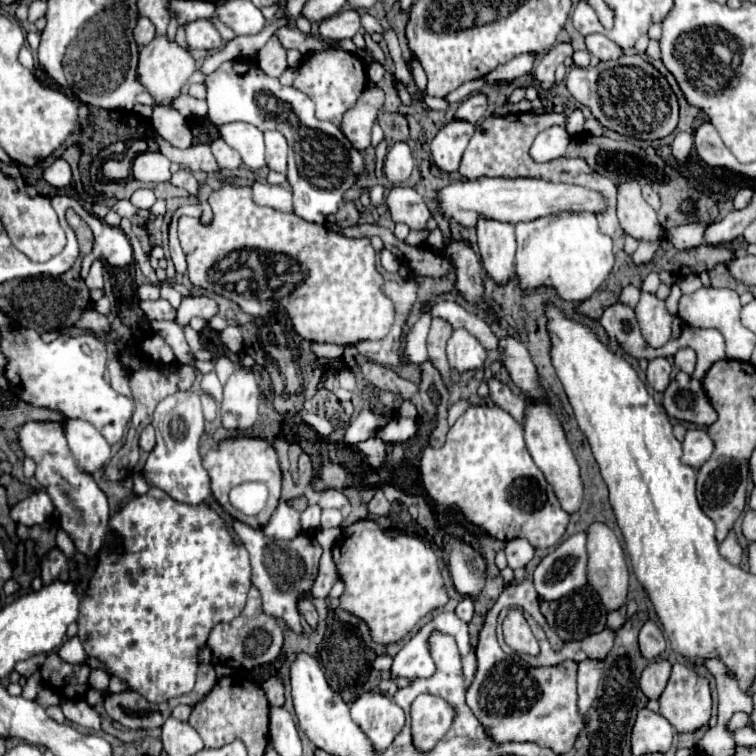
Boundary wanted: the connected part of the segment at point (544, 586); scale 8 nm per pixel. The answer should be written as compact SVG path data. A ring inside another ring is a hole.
M586 532L566 538L534 570L534 586L542 600L558 600L586 584Z

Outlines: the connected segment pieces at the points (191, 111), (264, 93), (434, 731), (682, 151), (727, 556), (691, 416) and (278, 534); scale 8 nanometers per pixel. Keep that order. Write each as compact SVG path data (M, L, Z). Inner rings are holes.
M182 94L180 98L172 100L172 107L176 108L176 110L178 110L182 116L186 116L186 118L190 118L190 116L198 116L198 118L206 116L206 102L194 100L194 98L190 98L188 94Z
M230 60L216 72L206 76L206 102L208 118L214 126L230 122L248 122L266 130L278 130L290 144L288 182L294 192L294 214L314 224L326 224L330 214L336 214L342 194L354 184L364 168L358 150L346 140L338 126L322 122L314 114L312 100L294 86L282 86L278 78L264 76L254 60Z
M420 694L412 702L412 738L416 748L432 750L438 738L442 738L454 720L454 710L442 698L432 694ZM440 704L444 714L440 714Z
M678 133L674 138L674 142L672 142L672 154L674 154L676 160L686 160L686 158L689 158L693 147L693 137Z
M730 530L728 536L724 538L724 542L720 544L720 554L722 554L724 560L728 560L730 564L740 566L740 562L742 562L742 546L740 546L738 536L736 536L734 530Z
M678 372L668 388L664 390L664 408L668 416L692 422L698 426L710 426L716 420L716 410L712 408L704 386L700 380Z
M280 502L270 522L262 530L266 532L266 536L280 538L280 540L292 540L300 534L300 512L288 506L286 502Z

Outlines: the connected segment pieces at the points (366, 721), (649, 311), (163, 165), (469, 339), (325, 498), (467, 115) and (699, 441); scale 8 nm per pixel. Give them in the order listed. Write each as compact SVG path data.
M380 690L360 694L350 704L350 712L378 752L384 752L404 726L404 710Z
M640 294L640 302L636 304L636 318L650 346L658 348L670 340L674 316L666 310L666 302L660 300L656 294Z
M142 152L134 158L132 176L140 182L166 182L170 180L170 160L160 152Z
M464 328L452 332L446 354L448 354L448 362L452 364L452 368L456 368L460 372L482 368L486 362L486 356L488 356L488 352L480 344L480 340L476 340L476 336L472 336Z
M324 490L318 500L320 508L342 508L344 504L348 504L348 498L342 490Z
M478 92L478 94L468 96L468 98L460 104L460 108L456 110L456 118L468 120L468 122L472 122L472 124L478 124L478 122L482 120L482 114L486 112L486 108L488 108L488 96L482 94L482 92Z
M688 428L682 448L684 448L682 462L692 468L700 468L710 458L714 444L704 428Z

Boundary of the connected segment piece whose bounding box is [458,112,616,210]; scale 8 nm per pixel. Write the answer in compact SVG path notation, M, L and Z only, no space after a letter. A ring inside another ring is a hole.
M522 112L522 114L512 114L512 116L490 114L488 118L480 122L476 134L466 146L458 172L466 180L478 180L480 176L492 176L492 178L542 178L550 182L574 182L590 190L600 190L608 200L608 208L614 210L616 208L616 186L606 176L592 172L586 160L582 158L556 158L552 162L532 160L530 146L534 138L538 136L538 132L546 130L548 126L556 122L558 120L554 120L554 114L534 114L534 112Z

